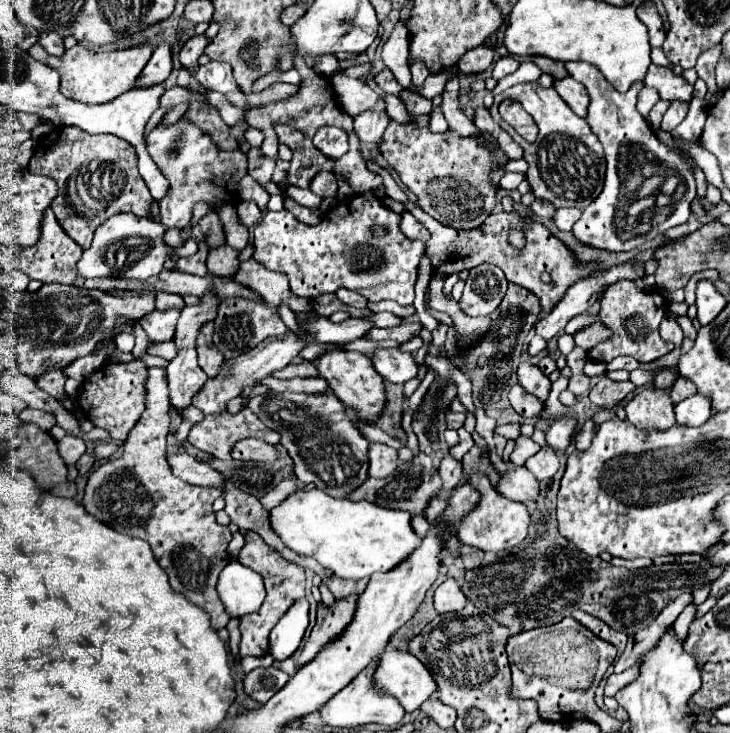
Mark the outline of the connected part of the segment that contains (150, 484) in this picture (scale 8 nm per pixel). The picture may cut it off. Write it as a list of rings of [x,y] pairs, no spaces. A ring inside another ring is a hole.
[[[149,369],[147,381],[147,399],[145,399],[145,411],[139,419],[139,423],[133,427],[127,443],[125,443],[125,453],[121,459],[107,461],[99,469],[95,469],[85,485],[85,495],[83,495],[83,507],[89,515],[97,517],[101,523],[109,525],[111,529],[145,539],[151,545],[151,551],[159,565],[167,571],[169,583],[175,591],[183,593],[187,599],[191,599],[195,605],[203,607],[211,615],[211,627],[213,629],[223,629],[231,615],[227,615],[225,605],[221,603],[215,583],[221,573],[221,569],[229,563],[227,555],[227,545],[231,541],[231,531],[215,521],[215,511],[213,511],[213,501],[221,495],[219,489],[215,487],[199,487],[191,485],[171,473],[169,463],[165,461],[165,437],[169,433],[169,389],[167,389],[167,373],[163,369]]]

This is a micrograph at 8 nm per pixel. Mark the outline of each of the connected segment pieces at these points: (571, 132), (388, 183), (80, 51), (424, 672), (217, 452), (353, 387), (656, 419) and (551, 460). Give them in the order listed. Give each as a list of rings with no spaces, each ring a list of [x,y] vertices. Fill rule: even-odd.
[[[543,73],[539,81],[535,81],[535,89],[531,93],[525,93],[517,99],[523,109],[533,117],[533,121],[537,123],[539,127],[539,137],[535,143],[527,143],[527,141],[521,141],[523,143],[523,157],[525,161],[529,163],[529,169],[525,173],[525,179],[529,181],[531,185],[531,191],[535,193],[537,199],[543,199],[543,201],[549,201],[553,203],[557,209],[559,207],[577,207],[577,209],[585,209],[593,199],[595,195],[601,193],[603,189],[603,181],[605,181],[605,155],[603,155],[603,147],[601,147],[601,141],[597,139],[597,135],[591,131],[589,123],[583,121],[581,117],[577,117],[569,107],[567,103],[557,95],[555,87],[553,87],[553,79],[551,75]]]
[[[369,161],[369,169],[373,169],[375,173],[379,173],[383,177],[383,183],[387,187],[387,195],[395,201],[399,201],[419,223],[423,223],[429,233],[431,233],[431,239],[427,241],[427,259],[431,261],[431,267],[433,267],[433,277],[437,275],[445,275],[441,271],[441,265],[451,261],[459,261],[459,259],[465,259],[465,257],[471,257],[473,259],[473,265],[479,265],[479,263],[491,263],[495,267],[499,267],[507,281],[511,283],[517,283],[525,289],[529,289],[531,293],[535,293],[541,301],[541,307],[543,311],[551,311],[565,295],[565,291],[575,285],[575,281],[591,275],[591,271],[595,271],[595,265],[581,265],[573,259],[571,251],[559,241],[555,239],[541,223],[531,223],[529,229],[533,229],[533,235],[527,235],[527,245],[525,249],[513,249],[509,243],[507,243],[507,235],[509,235],[509,229],[519,229],[523,227],[523,221],[519,219],[517,213],[493,213],[485,219],[485,223],[477,229],[469,229],[469,231],[457,231],[453,227],[447,227],[443,223],[439,223],[437,219],[429,217],[417,203],[411,203],[407,199],[407,195],[403,193],[403,189],[393,181],[393,177],[389,175],[389,171],[381,169],[375,161]]]
[[[35,43],[29,49],[29,55],[33,59],[39,59],[41,63],[53,65],[53,69],[59,71],[63,95],[67,95],[69,99],[81,101],[81,103],[95,105],[95,103],[109,103],[121,93],[125,93],[127,89],[135,87],[143,67],[153,55],[153,47],[137,45],[137,47],[127,47],[127,49],[115,49],[115,51],[91,51],[83,45],[75,45],[67,49],[61,57],[53,57],[53,55],[47,55],[47,51],[39,43]]]
[[[387,651],[381,655],[375,685],[397,697],[405,711],[413,713],[437,691],[431,671],[409,651]]]
[[[241,409],[239,413],[221,413],[207,415],[201,423],[197,423],[189,433],[189,443],[205,453],[211,453],[217,459],[229,459],[231,447],[245,437],[261,439],[269,445],[279,443],[279,435],[269,429],[251,409]]]
[[[329,351],[321,359],[317,359],[317,369],[321,377],[325,377],[329,389],[349,407],[355,411],[355,417],[363,423],[373,423],[385,409],[385,385],[383,377],[373,369],[373,363],[367,355],[355,351]]]
[[[647,387],[639,391],[627,405],[627,419],[637,427],[669,429],[675,423],[675,405],[665,389]]]
[[[535,430],[531,436],[533,441],[541,445],[541,451],[537,455],[533,455],[531,459],[527,459],[525,467],[541,481],[541,479],[551,479],[557,469],[559,469],[559,457],[557,453],[550,449],[545,439],[545,433],[541,430]]]

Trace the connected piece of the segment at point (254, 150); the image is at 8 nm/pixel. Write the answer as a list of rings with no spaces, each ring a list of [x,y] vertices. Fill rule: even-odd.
[[[249,147],[247,157],[249,157],[249,175],[265,187],[271,181],[271,173],[275,169],[275,159],[265,157],[259,147]]]

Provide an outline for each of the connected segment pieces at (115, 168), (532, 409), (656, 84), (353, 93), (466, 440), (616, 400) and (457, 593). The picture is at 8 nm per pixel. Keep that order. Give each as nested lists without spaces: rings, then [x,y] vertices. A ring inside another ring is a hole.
[[[79,127],[53,129],[47,137],[39,139],[29,171],[49,175],[59,183],[59,195],[51,209],[59,225],[81,249],[91,247],[95,229],[115,213],[129,211],[149,217],[153,197],[137,171],[137,153],[115,135],[87,135]]]
[[[521,385],[511,387],[509,401],[511,401],[511,407],[525,419],[533,419],[543,411],[543,403],[535,395],[527,393]]]
[[[651,65],[645,77],[645,87],[651,87],[659,93],[665,101],[691,101],[693,99],[693,85],[689,85],[681,75],[675,75],[671,69]]]
[[[337,67],[331,75],[331,83],[335,93],[339,95],[339,103],[345,107],[349,115],[357,115],[363,111],[363,107],[371,107],[379,95],[363,81],[363,79],[353,79],[343,75],[343,67]]]
[[[461,427],[461,429],[459,429],[459,443],[457,443],[455,447],[451,447],[449,453],[451,453],[455,459],[461,459],[469,449],[471,449],[471,435]]]
[[[601,377],[601,379],[589,389],[589,399],[591,399],[591,403],[595,403],[597,407],[611,409],[611,407],[617,407],[633,389],[635,389],[635,385],[629,383],[629,381],[617,383],[617,381],[611,381],[609,377]]]
[[[447,579],[435,589],[435,609],[443,613],[457,613],[465,607],[467,599],[455,579]]]

